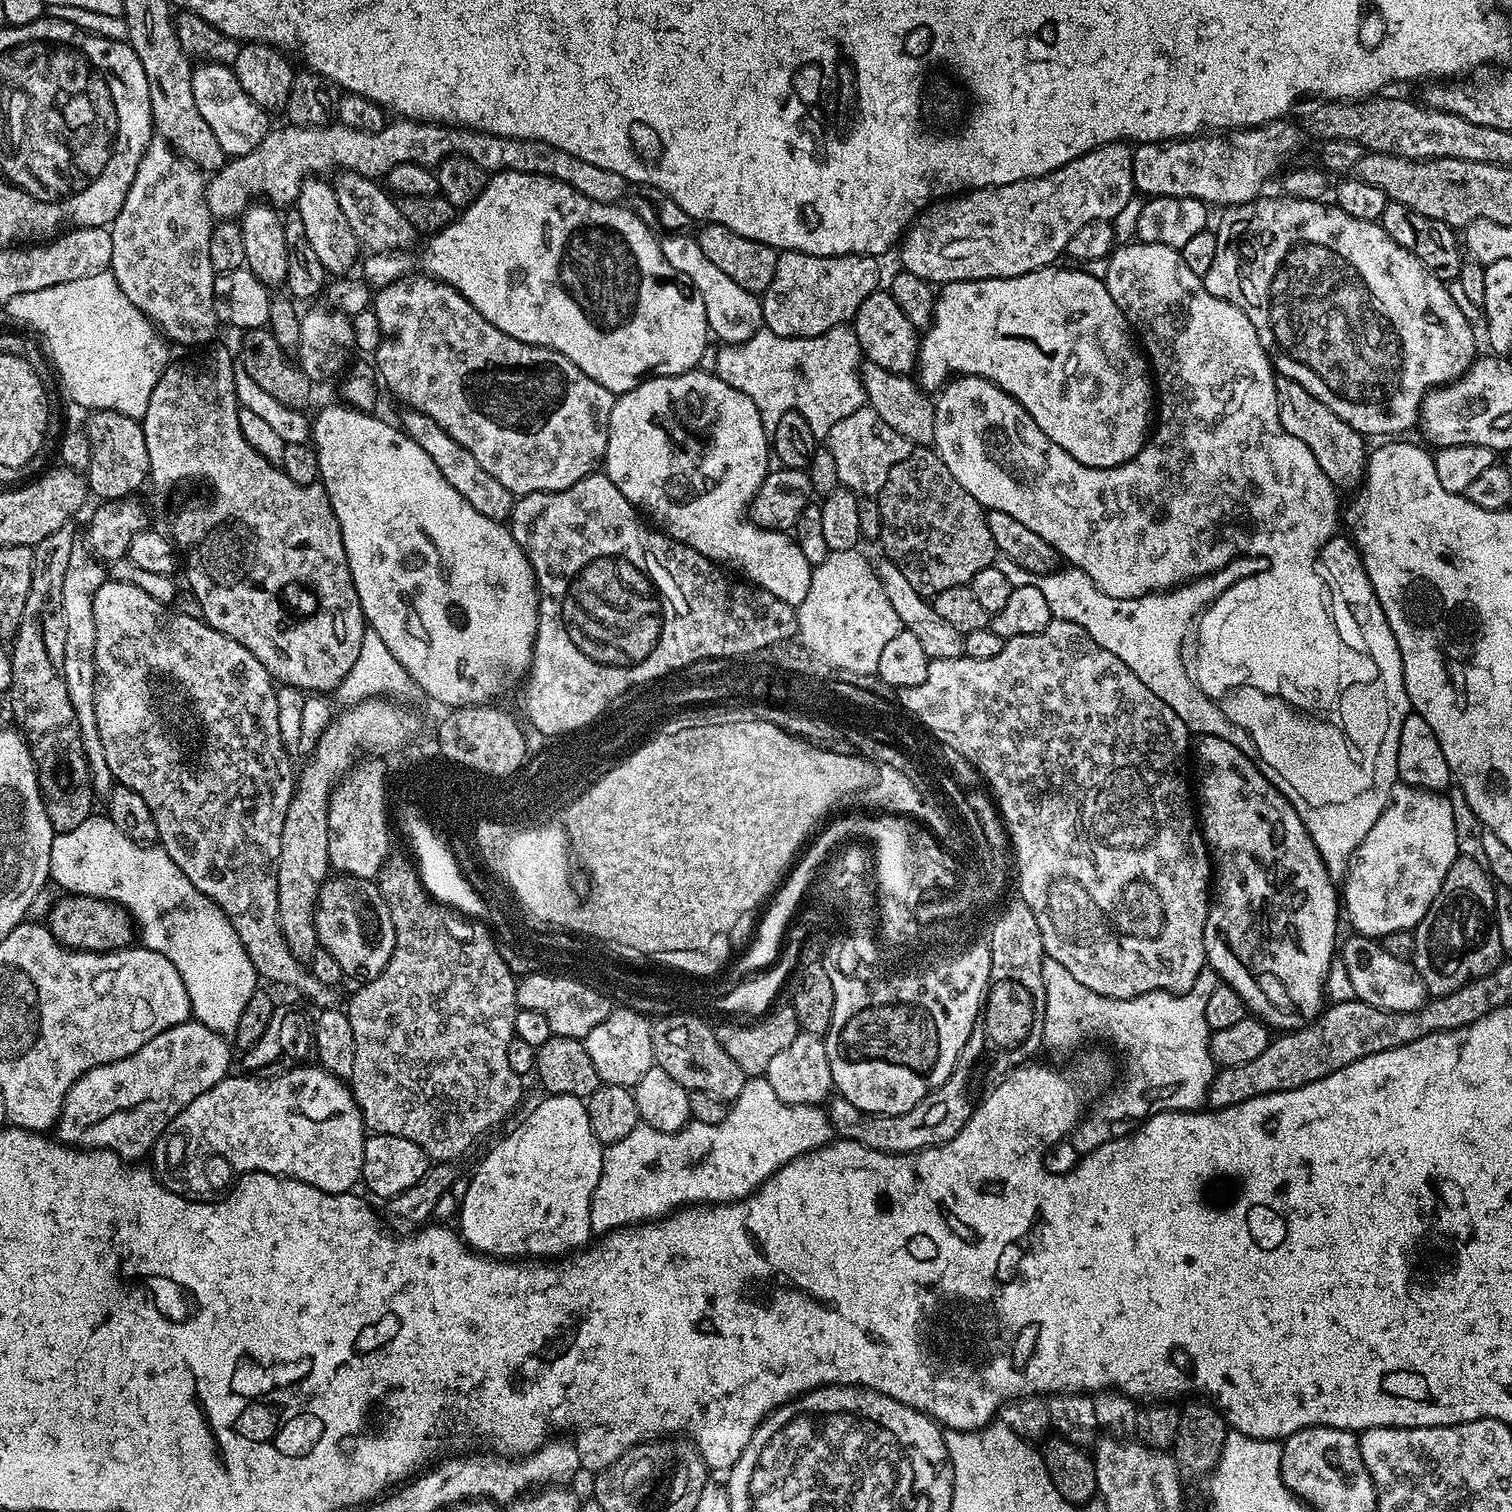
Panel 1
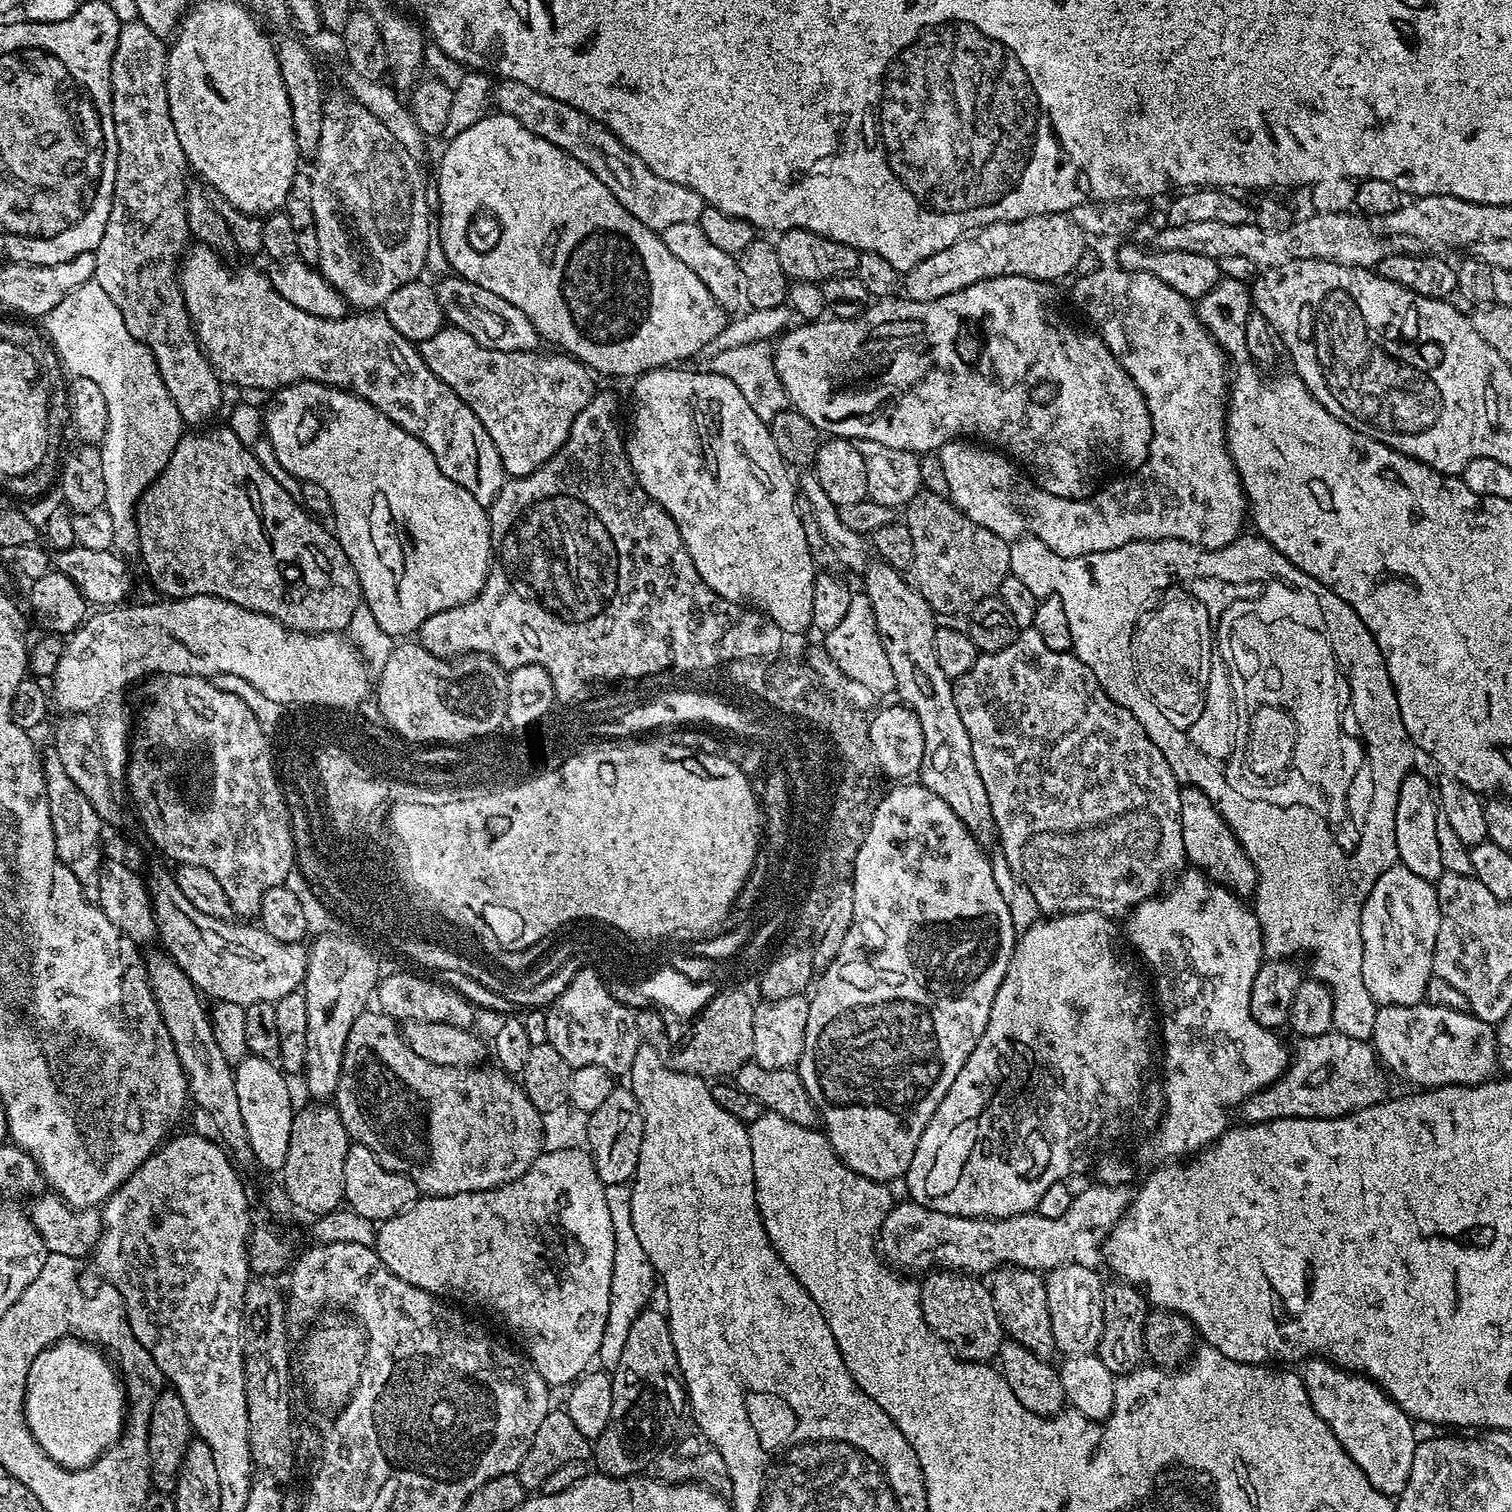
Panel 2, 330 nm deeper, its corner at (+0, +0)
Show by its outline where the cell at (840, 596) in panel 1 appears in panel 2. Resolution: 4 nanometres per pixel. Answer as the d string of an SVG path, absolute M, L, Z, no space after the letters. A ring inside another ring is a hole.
M863 594L853 595L850 607L834 630L830 630L822 640L824 649L830 658L854 682L862 682L862 686L869 687L877 697L895 693L893 671L890 662L886 659L886 650L882 650L882 642L878 638L878 628L874 622L872 604Z

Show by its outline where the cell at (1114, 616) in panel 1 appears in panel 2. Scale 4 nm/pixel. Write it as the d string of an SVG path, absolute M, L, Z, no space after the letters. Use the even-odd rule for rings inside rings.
M1255 534L1241 535L1234 542L1230 542L1221 548L1198 548L1195 544L1187 544L1181 540L1135 540L1126 546L1118 546L1114 550L1105 552L1091 552L1085 556L1066 558L1054 554L1046 542L1042 542L1033 536L1022 536L1010 544L1010 566L1011 575L1016 576L1020 581L1038 594L1051 594L1057 596L1066 606L1066 618L1070 622L1070 638L1072 639L1071 651L1098 678L1102 690L1116 704L1122 704L1138 718L1142 730L1158 746L1162 752L1162 758L1170 766L1170 770L1176 775L1181 785L1197 788L1210 798L1212 807L1218 815L1228 823L1228 828L1236 836L1240 843L1244 856L1252 866L1252 871L1258 877L1255 881L1254 911L1256 919L1260 921L1260 937L1264 939L1265 957L1274 960L1286 960L1297 958L1303 952L1312 955L1311 979L1320 981L1328 989L1332 998L1332 1027L1342 1034L1350 1034L1350 1038L1371 1041L1374 1030L1374 1018L1378 1005L1370 998L1370 990L1366 990L1366 982L1362 982L1362 906L1374 886L1374 882L1382 873L1397 863L1396 839L1394 838L1394 824L1387 826L1375 824L1370 826L1369 836L1364 837L1364 846L1360 854L1356 855L1348 863L1350 869L1348 874L1316 874L1316 864L1308 862L1308 856L1300 850L1300 840L1296 830L1296 822L1286 820L1282 810L1268 810L1270 802L1242 798L1238 790L1230 786L1228 779L1224 777L1224 769L1217 761L1214 761L1202 754L1202 752L1191 744L1188 733L1178 730L1174 722L1166 718L1155 704L1145 696L1142 689L1132 685L1132 672L1128 669L1128 632L1132 632L1132 616L1136 616L1136 608L1140 608L1140 600L1152 592L1152 588L1160 588L1160 584L1166 580L1173 580L1175 576L1206 576L1221 578L1225 580L1254 580L1259 577L1277 575L1281 583L1288 584L1298 591L1312 594L1318 600L1318 606L1322 606L1324 621L1328 623L1328 632L1332 634L1332 644L1335 653L1340 655L1340 661L1347 669L1346 678L1352 682L1356 716L1359 716L1361 728L1364 728L1364 735L1368 737L1368 746L1372 755L1372 765L1375 769L1376 784L1384 784L1384 796L1388 796L1388 804L1384 808L1396 808L1398 802L1398 790L1402 782L1407 778L1408 773L1413 771L1412 752L1414 745L1406 734L1406 726L1402 726L1402 714L1398 710L1398 698L1394 694L1394 686L1390 682L1390 674L1386 670L1386 662L1370 634L1370 630L1358 618L1358 614L1338 594L1334 594L1326 586L1322 586L1310 574L1302 574L1298 566L1294 566L1270 542L1266 542L1261 536Z

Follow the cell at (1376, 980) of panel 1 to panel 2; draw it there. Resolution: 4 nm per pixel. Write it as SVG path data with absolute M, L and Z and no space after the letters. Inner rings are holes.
M1421 1002L1410 1006L1377 1007L1374 1030L1370 1041L1376 1049L1377 1057L1389 1073L1400 1080L1412 1084L1417 1089L1441 1088L1447 1084L1482 1084L1493 1079L1497 1071L1496 1034L1493 1025L1482 1022L1471 1012L1459 1012L1446 1006L1434 1006Z

